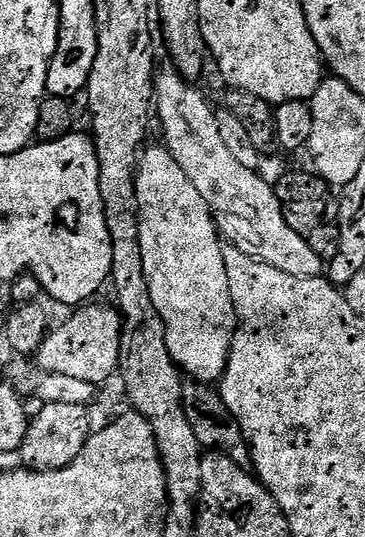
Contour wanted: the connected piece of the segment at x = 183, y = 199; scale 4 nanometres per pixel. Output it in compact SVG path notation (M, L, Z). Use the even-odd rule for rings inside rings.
M166 146L150 147L140 154L139 168L135 170L141 258L145 261L149 293L153 296L153 305L157 305L157 313L161 313L161 321L167 330L169 353L176 367L184 376L196 382L215 385L223 378L235 332L240 326L239 319L235 316L233 297L229 293L229 273L225 273L224 240L205 197L201 197L201 193L197 193L197 188L193 186L193 181L185 177L185 169L177 165Z

